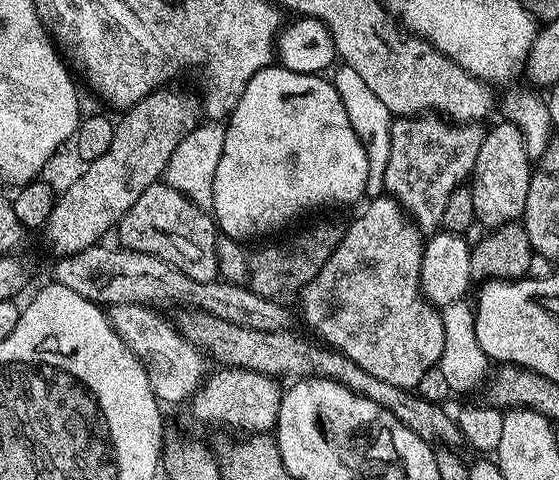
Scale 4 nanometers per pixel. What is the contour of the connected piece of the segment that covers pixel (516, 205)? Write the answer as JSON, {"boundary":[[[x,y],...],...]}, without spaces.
{"boundary":[[[502,121],[486,130],[471,176],[477,223],[485,226],[485,229],[502,227],[504,223],[516,223],[524,216],[531,174],[529,148],[530,144],[523,139],[523,133],[516,123]]]}

